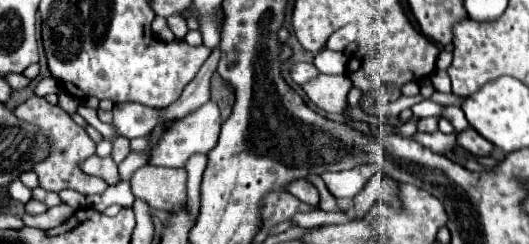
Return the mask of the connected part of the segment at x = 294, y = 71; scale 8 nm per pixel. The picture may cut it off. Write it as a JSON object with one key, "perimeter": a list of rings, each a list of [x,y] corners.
{"perimeter":[[[294,63],[292,69],[290,69],[290,77],[298,83],[298,85],[304,85],[306,81],[310,81],[312,77],[318,75],[318,69],[314,65],[308,65],[308,63]]]}

